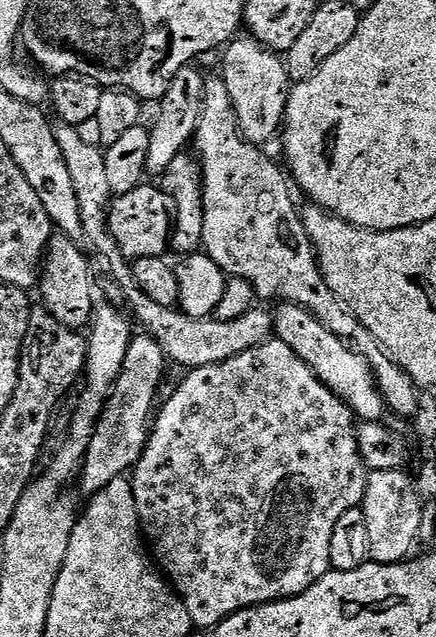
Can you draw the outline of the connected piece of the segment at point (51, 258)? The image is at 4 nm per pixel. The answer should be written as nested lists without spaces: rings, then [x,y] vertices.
[[[55,232],[47,241],[47,252],[41,263],[37,290],[38,293],[43,293],[42,309],[52,314],[65,328],[79,332],[82,331],[82,326],[92,325],[91,266],[87,263],[82,248],[69,235]]]

